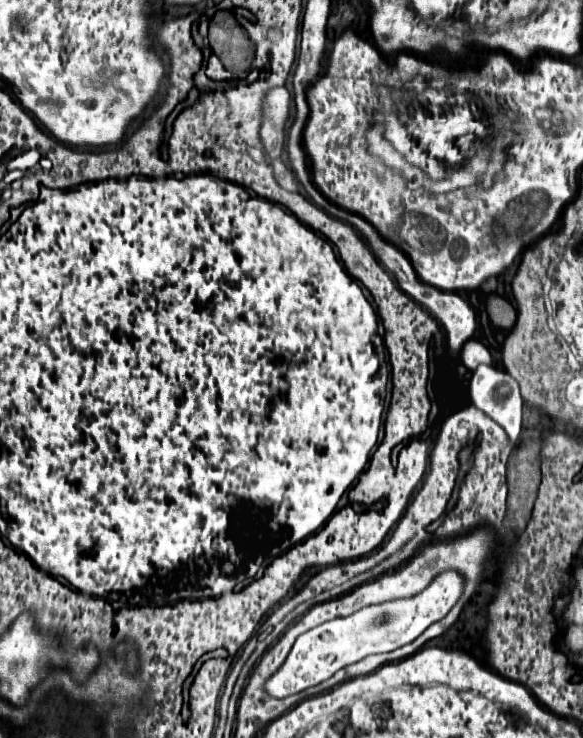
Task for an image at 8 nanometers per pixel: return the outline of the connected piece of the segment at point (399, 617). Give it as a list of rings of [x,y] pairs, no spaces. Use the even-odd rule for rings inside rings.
[[[445,570],[437,574],[435,580],[429,582],[429,586],[419,592],[417,596],[411,598],[401,598],[401,600],[389,600],[381,604],[371,604],[363,606],[357,610],[353,616],[345,618],[335,618],[325,624],[319,624],[307,632],[303,632],[281,668],[265,682],[265,692],[273,698],[287,698],[291,694],[297,694],[305,688],[317,686],[323,680],[331,678],[337,670],[369,656],[369,654],[379,654],[379,652],[391,652],[397,650],[409,642],[413,642],[421,632],[425,632],[433,622],[439,622],[461,598],[465,588],[465,576],[455,570]],[[377,616],[385,616],[385,624],[375,626],[373,620]]]

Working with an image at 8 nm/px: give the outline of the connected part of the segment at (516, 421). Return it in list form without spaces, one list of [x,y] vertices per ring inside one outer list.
[[[481,364],[471,378],[469,396],[471,396],[473,406],[477,410],[485,412],[493,422],[497,422],[505,430],[505,434],[509,436],[511,442],[519,442],[519,434],[521,434],[521,428],[523,428],[523,424],[521,424],[521,420],[523,420],[523,400],[521,400],[517,382],[507,372]]]

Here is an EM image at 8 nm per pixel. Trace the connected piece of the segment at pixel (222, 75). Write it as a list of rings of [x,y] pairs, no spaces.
[[[211,54],[211,58],[209,58],[205,74],[207,74],[207,78],[211,78],[211,80],[229,80],[229,78],[231,78],[231,74],[223,68],[223,64],[221,64],[215,54]]]

